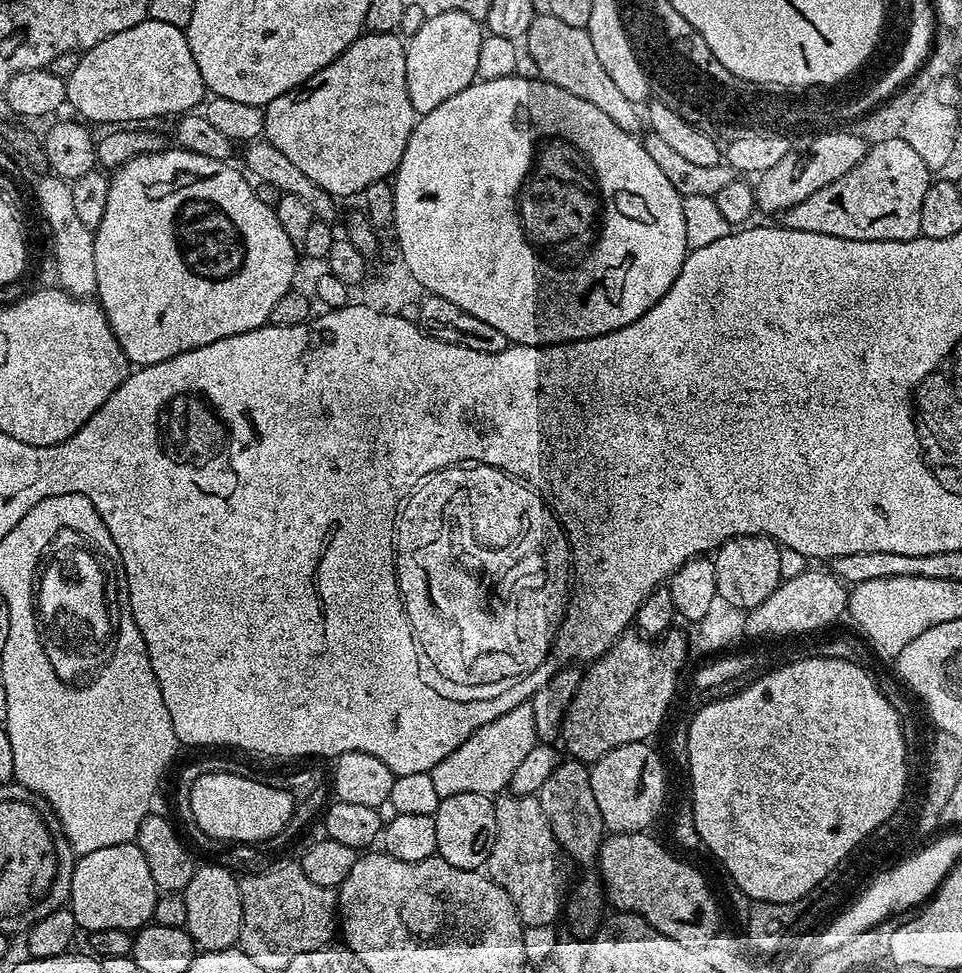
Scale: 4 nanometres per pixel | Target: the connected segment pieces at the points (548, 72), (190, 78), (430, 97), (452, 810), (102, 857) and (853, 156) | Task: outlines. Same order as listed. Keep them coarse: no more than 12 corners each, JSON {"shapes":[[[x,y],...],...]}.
{"shapes":[[[540,14],[526,52],[539,79],[633,134],[641,109],[607,76],[587,28]],[[150,19],[89,48],[67,103],[93,125],[206,100],[185,29]],[[443,10],[406,40],[406,90],[418,114],[477,79],[486,35]],[[486,793],[441,799],[436,855],[475,872],[488,863],[496,806]],[[135,842],[80,856],[77,929],[139,930],[158,889]],[[821,131],[805,156],[754,180],[757,209],[783,214],[838,182],[869,145],[855,131]]]}

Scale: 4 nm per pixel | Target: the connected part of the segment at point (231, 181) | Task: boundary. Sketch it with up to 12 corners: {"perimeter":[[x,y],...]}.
{"perimeter":[[222,160],[111,173],[96,296],[129,365],[265,327],[297,245]]}

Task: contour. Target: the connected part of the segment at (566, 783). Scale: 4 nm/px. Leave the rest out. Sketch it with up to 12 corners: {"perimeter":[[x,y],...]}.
{"perimeter":[[571,758],[536,795],[561,851],[599,855],[606,829],[590,770]]}

